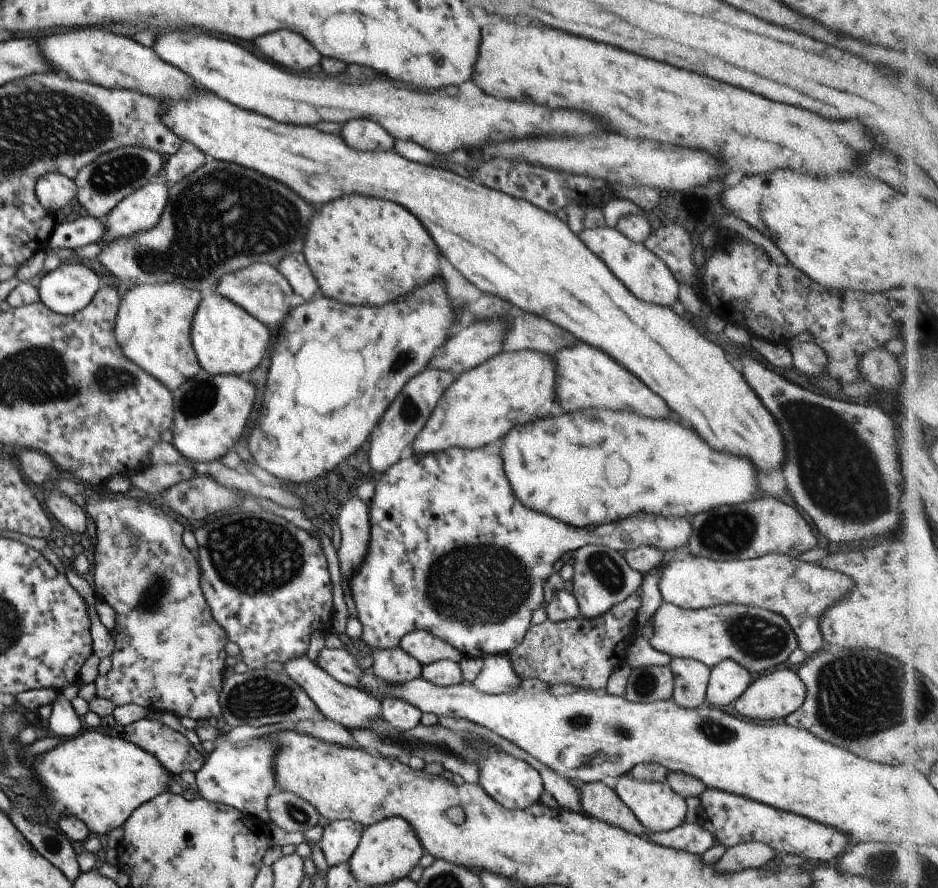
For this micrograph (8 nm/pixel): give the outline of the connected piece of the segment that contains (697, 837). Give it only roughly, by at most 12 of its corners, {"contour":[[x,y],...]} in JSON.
{"contour":[[696,823],[655,833],[650,841],[696,855],[715,845]]}

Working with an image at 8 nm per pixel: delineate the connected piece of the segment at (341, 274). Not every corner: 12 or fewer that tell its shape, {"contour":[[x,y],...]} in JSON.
{"contour":[[341,196],[309,218],[323,296],[381,306],[439,272],[405,208]]}

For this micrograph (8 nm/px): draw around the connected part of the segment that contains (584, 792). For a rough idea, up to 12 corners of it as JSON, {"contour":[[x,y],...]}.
{"contour":[[573,782],[581,813],[641,836],[645,827],[603,782]]}

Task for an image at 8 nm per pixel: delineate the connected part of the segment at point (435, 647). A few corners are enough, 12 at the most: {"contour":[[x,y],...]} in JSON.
{"contour":[[423,629],[404,634],[398,646],[421,666],[463,658]]}

